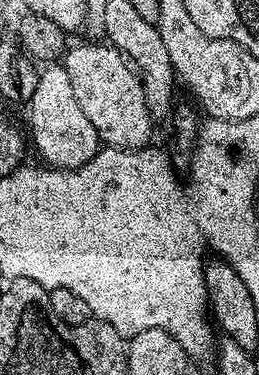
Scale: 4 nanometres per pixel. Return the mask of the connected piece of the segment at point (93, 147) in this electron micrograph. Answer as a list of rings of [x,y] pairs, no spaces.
[[[48,63],[40,71],[37,78],[37,90],[33,90],[33,98],[29,105],[31,111],[31,136],[29,132],[29,140],[35,143],[35,148],[44,156],[46,163],[56,170],[74,170],[83,164],[89,163],[99,152],[101,141],[97,130],[93,126],[93,122],[89,122],[89,118],[85,118],[85,110],[81,110],[81,106],[77,103],[77,98],[73,94],[73,85],[69,82],[69,74],[63,68],[62,63]]]

